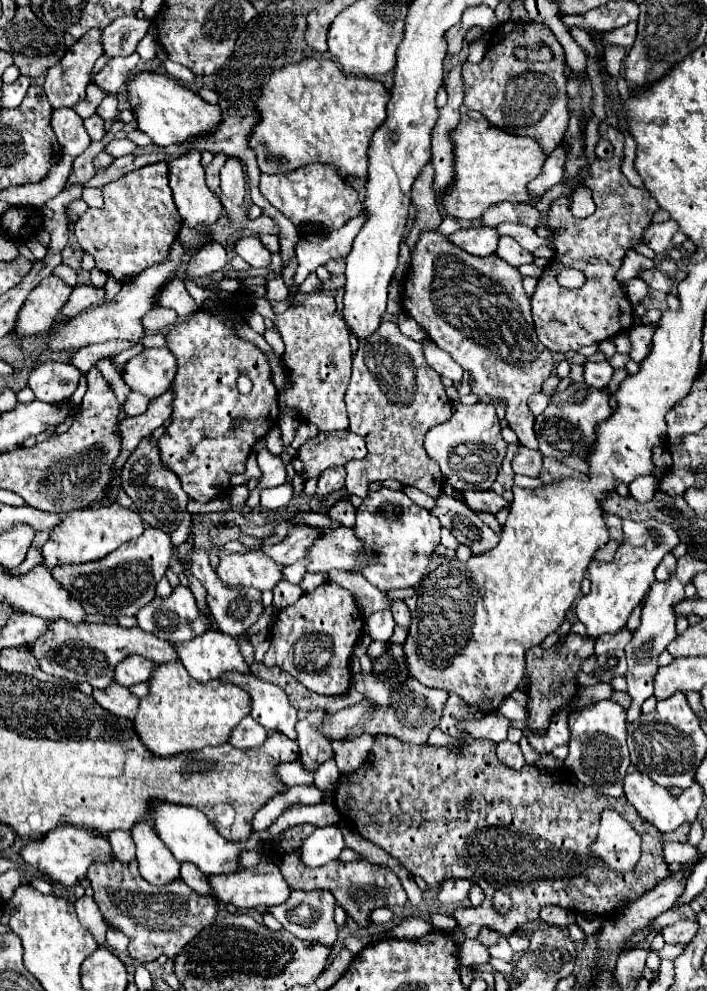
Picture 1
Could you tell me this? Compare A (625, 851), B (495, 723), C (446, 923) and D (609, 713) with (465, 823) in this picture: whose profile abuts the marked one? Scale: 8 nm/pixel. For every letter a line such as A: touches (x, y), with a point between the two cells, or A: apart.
A: touches (597, 835)
B: touches (480, 737)
C: touches (452, 918)
D: touches (599, 791)

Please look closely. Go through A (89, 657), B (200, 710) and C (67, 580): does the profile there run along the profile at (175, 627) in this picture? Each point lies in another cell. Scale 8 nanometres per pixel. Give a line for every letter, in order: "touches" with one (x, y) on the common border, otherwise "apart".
A: touches (154, 635)
B: apart
C: touches (144, 604)

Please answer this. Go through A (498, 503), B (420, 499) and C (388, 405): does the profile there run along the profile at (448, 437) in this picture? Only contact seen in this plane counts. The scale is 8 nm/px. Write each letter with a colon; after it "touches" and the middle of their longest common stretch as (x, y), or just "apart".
A: touches (476, 490)
B: apart
C: touches (425, 449)

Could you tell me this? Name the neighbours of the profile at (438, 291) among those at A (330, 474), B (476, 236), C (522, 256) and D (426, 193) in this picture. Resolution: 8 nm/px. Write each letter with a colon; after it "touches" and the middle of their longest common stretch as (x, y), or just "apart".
A: apart
B: touches (465, 251)
C: touches (505, 261)
D: touches (420, 236)

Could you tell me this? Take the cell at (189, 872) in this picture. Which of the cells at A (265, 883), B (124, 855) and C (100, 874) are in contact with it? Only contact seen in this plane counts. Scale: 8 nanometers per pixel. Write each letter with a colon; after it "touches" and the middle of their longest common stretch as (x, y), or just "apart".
A: touches (210, 886)
B: apart
C: touches (194, 891)

